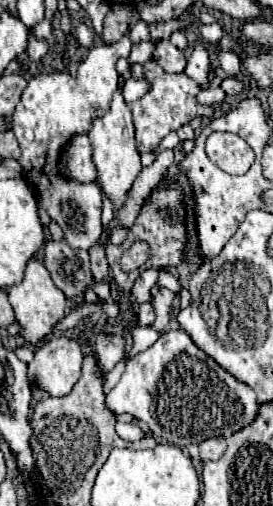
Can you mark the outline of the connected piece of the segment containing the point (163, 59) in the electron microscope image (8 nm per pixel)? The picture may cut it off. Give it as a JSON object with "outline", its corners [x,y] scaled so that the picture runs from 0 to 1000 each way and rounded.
{"outline":[[[590,81],[575,85],[568,101],[560,101],[560,117],[612,140],[612,144],[663,144],[685,128],[678,105],[663,97],[648,97],[641,89],[626,89],[619,81]]]}

